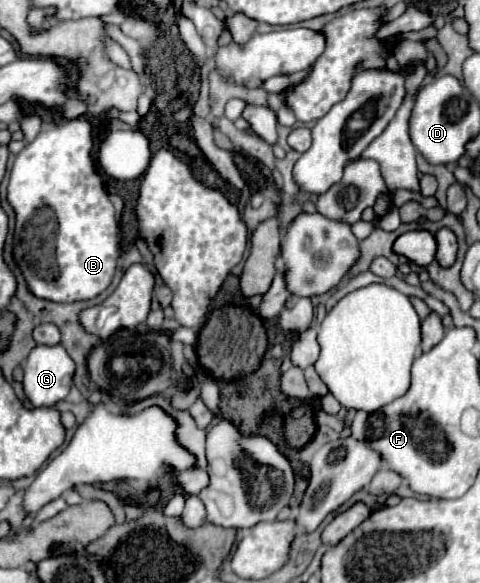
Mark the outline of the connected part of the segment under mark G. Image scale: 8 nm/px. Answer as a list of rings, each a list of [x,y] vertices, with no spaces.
[[[61,344],[35,346],[25,362],[23,390],[35,408],[65,400],[73,384],[75,362]]]

